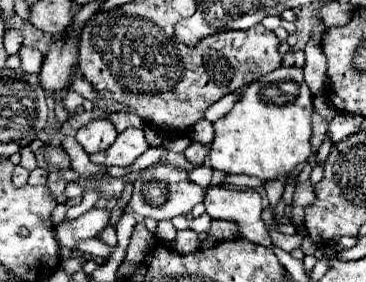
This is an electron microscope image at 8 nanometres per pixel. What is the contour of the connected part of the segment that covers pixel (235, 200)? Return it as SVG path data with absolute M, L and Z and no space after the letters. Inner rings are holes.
M209 185L205 191L203 205L207 215L211 215L211 219L235 221L243 237L263 247L271 247L277 257L283 253L283 249L271 243L269 233L261 221L263 205L261 195L257 191L229 191L225 187Z

